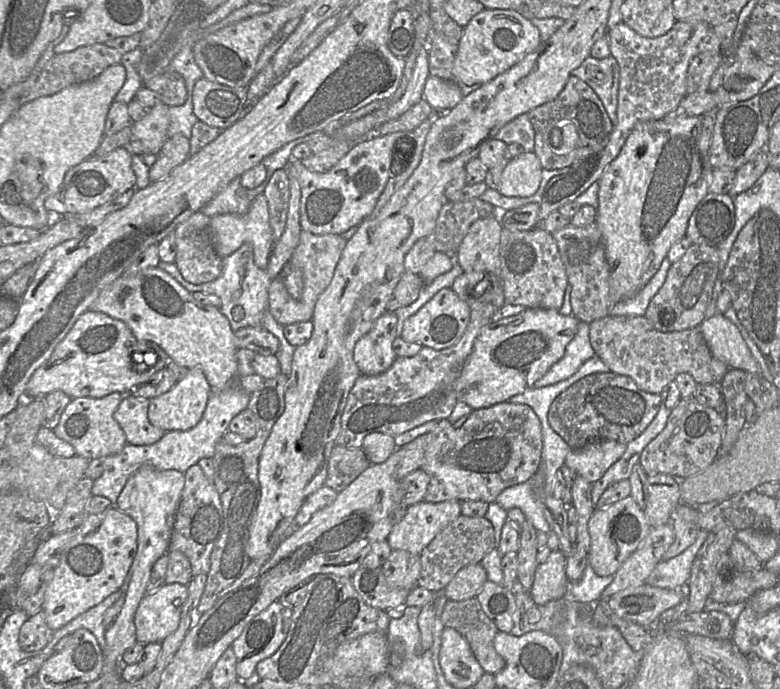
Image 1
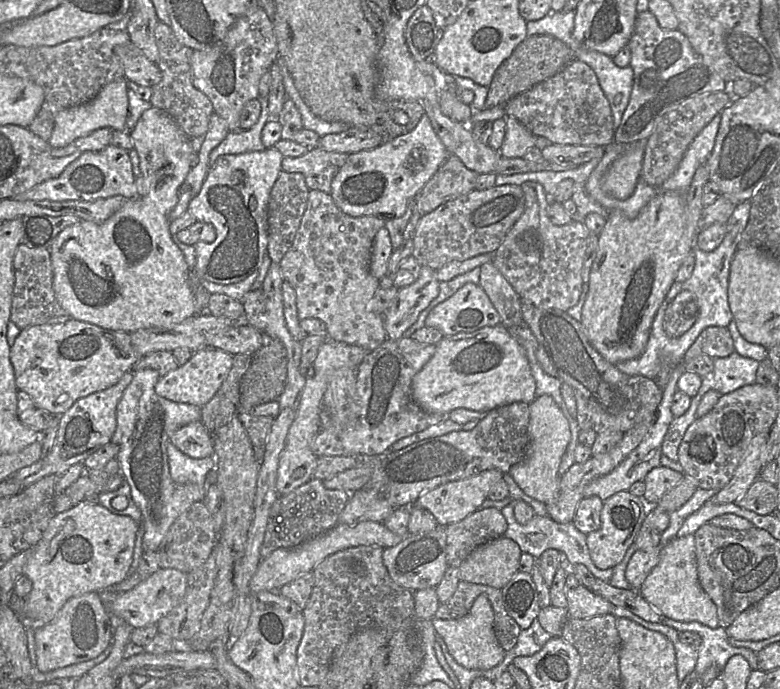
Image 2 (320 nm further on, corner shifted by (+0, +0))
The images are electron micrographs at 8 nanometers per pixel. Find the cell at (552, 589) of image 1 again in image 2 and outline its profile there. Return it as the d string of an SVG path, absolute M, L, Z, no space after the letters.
M571 572L566 575L565 593L568 603L567 612L570 618L585 619L611 614L612 609L616 607L582 585Z

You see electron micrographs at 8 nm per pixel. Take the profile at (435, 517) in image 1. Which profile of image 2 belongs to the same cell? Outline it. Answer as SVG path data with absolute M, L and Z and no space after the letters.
M496 469L471 477L450 481L423 493L411 506L428 510L439 526L456 523L478 510L492 485L502 479Z

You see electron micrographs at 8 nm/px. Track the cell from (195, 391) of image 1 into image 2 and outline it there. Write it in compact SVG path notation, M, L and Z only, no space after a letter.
M203 348L193 353L189 361L177 369L160 376L155 392L162 398L176 403L187 403L198 407L205 406L218 392L227 378L234 356L220 349Z

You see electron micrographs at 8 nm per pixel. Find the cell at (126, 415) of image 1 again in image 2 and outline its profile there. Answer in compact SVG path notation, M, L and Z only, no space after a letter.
M201 421L192 422L179 428L170 437L170 443L194 459L214 456L212 434Z

